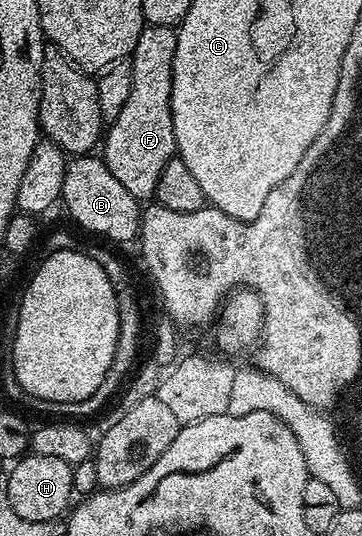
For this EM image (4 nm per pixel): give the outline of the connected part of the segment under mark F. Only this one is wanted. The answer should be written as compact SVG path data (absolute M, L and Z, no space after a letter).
M145 24L130 58L134 87L130 87L130 95L118 119L110 122L102 137L102 159L110 175L114 175L114 179L138 199L155 198L158 179L162 179L162 167L177 156L172 118L175 54L176 29L171 25Z

